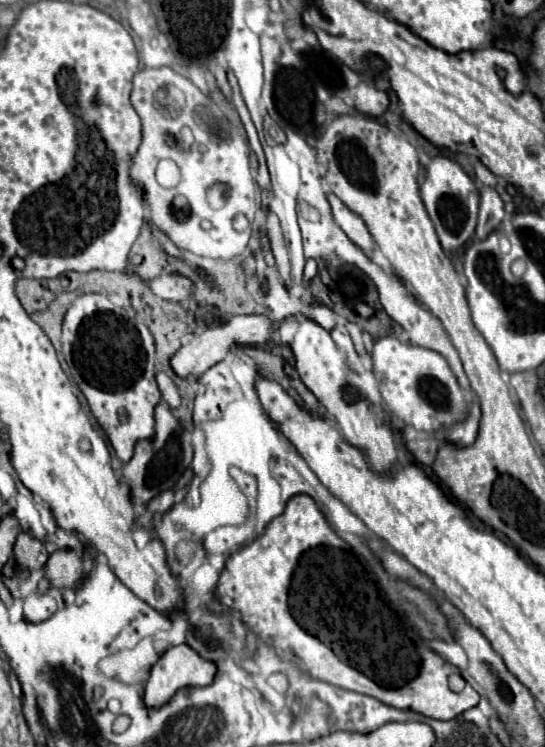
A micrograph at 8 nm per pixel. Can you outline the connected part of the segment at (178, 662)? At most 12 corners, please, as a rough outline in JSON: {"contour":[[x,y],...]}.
{"contour":[[188,644],[150,668],[144,704],[162,708],[180,688],[212,684],[216,662]]}

